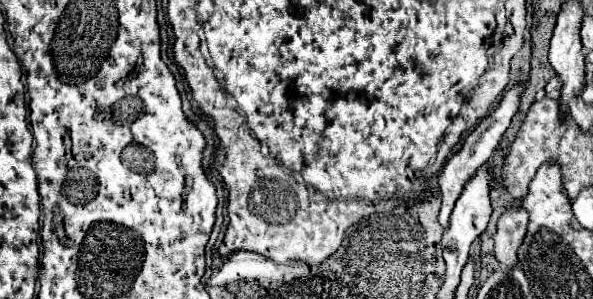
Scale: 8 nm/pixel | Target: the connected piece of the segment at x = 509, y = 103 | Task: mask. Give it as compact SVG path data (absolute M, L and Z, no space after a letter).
M519 81L515 87L511 87L511 89L503 95L501 103L499 103L487 117L481 119L481 123L465 137L461 149L459 149L457 153L453 153L451 159L449 159L449 161L443 165L443 169L439 171L439 185L441 185L441 195L443 195L443 205L441 205L441 213L439 213L439 223L441 223L445 229L447 229L449 215L451 215L451 211L453 211L453 205L455 205L455 201L459 199L459 195L461 195L461 191L463 191L463 185L469 181L469 177L471 177L471 175L493 155L493 151L497 149L503 133L507 131L507 127L511 125L513 115L515 115L517 109L519 109L521 95L523 95L523 91L525 91L527 85L529 85L527 81Z

